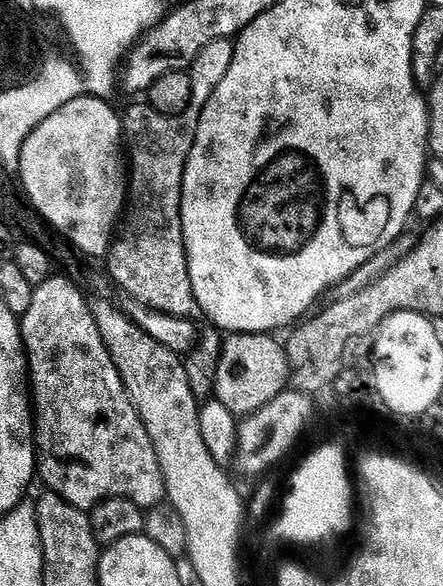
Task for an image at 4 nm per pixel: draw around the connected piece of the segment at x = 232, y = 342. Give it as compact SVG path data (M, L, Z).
M242 332L223 341L217 366L214 400L226 405L237 418L245 418L282 394L290 384L288 353L272 334Z

